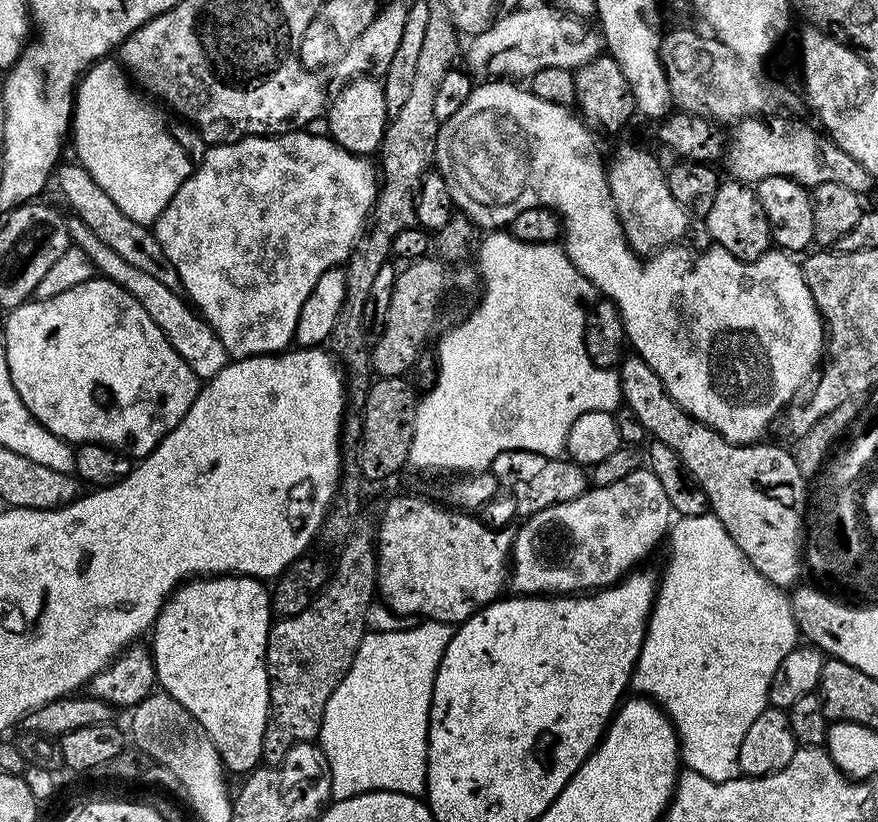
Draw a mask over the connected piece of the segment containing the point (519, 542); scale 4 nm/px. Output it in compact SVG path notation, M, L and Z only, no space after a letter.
M637 470L635 472L630 473L626 478L622 478L618 482L614 482L610 486L606 486L605 488L597 488L595 486L589 487L588 491L583 492L582 495L578 497L574 502L562 502L561 504L555 504L554 506L550 506L546 510L542 510L541 512L533 512L531 516L527 517L523 521L524 525L521 526L517 532L514 532L514 543L512 545L512 550L510 553L510 588L513 588L513 593L523 594L525 596L542 596L545 594L587 594L593 590L599 590L601 588L610 588L617 581L624 579L630 572L633 571L637 566L643 565L640 564L644 559L647 558L648 555L651 554L652 551L655 550L656 547L661 547L662 541L669 535L670 525L673 523L674 513L672 507L670 506L670 498L666 498L666 494L662 491L662 482L658 482L658 478L654 478L654 474L647 470Z

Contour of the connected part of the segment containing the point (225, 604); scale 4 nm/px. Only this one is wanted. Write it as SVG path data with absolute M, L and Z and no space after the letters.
M221 574L211 578L193 578L181 584L168 597L168 601L156 615L156 622L150 629L150 637L152 636L150 651L154 662L154 670L156 671L157 685L164 694L180 703L192 716L199 730L204 732L216 744L217 752L223 760L225 769L232 774L233 772L240 772L239 774L254 772L261 767L264 758L264 735L268 725L268 632L272 629L273 623L272 597L265 581L257 580L255 576Z

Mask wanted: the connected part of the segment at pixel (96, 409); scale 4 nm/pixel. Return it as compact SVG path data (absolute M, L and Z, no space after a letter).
M93 278L66 290L57 296L47 298L32 298L26 304L19 304L17 308L7 313L8 321L4 324L4 344L2 350L6 354L6 362L10 366L10 378L14 382L14 390L22 398L22 402L30 410L33 420L37 420L43 428L50 430L61 442L81 444L104 444L107 448L116 448L119 452L127 452L133 458L149 456L160 439L167 432L172 432L182 422L182 418L190 410L194 398L200 392L202 382L186 366L186 362L172 349L172 343L164 336L164 332L146 314L146 310L123 286L107 278Z

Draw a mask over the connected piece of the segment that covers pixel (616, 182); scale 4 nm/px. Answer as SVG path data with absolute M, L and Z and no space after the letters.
M632 144L622 145L616 152L616 158L611 160L607 167L608 190L611 192L612 205L616 210L616 216L624 228L624 238L628 247L641 257L655 255L660 249L677 243L690 228L690 218L687 207L677 202L670 194L669 184L665 169L652 156Z

